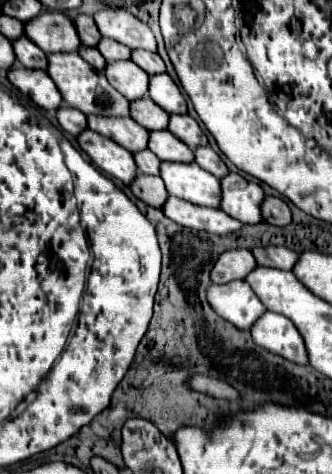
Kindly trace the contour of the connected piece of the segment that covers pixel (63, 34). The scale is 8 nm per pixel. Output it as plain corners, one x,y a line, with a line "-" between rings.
43,10
33,20
25,24
25,36
35,42
45,54
49,52
75,52
81,42
71,18
63,12

